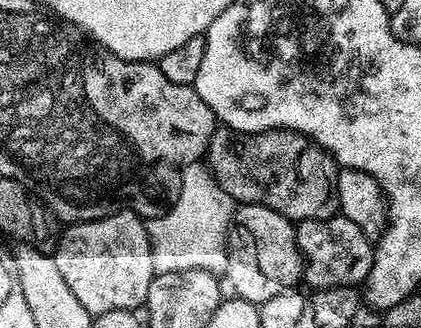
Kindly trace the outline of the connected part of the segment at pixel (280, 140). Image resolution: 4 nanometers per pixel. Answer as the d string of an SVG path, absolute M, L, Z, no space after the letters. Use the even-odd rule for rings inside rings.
M217 127L212 133L212 141L206 145L206 164L222 190L240 204L265 204L293 222L325 220L339 213L338 178L341 169L332 159L332 153L301 132L291 132L288 128L272 128L269 132L236 132L233 128ZM264 144L272 147L272 161L268 165L264 165Z

